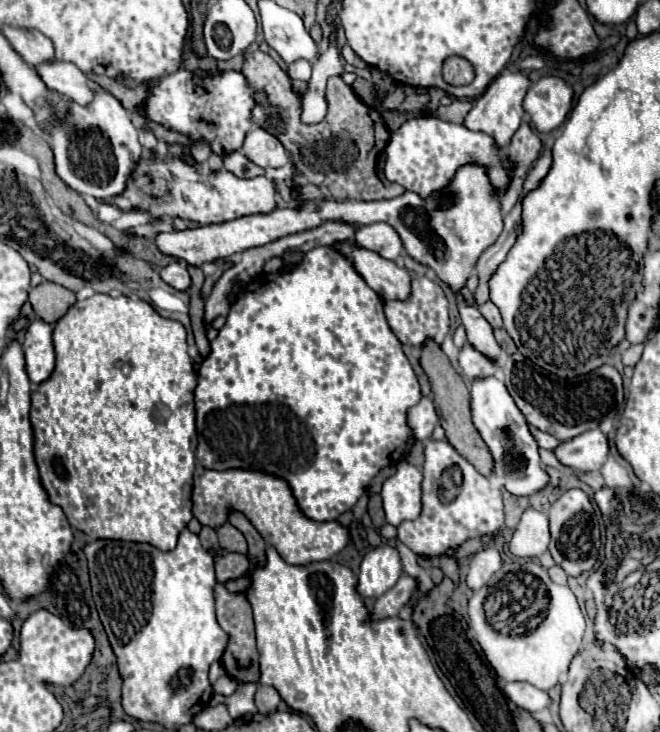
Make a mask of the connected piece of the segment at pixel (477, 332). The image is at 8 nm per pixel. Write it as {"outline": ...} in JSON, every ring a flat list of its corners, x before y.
{"outline":[[457,295,457,303,459,303,461,323,463,323,465,331,467,331,467,341,479,353,483,353,487,359,499,361,501,359,501,347,497,345,497,341,493,337,491,325,483,319,483,315,479,313,479,309,475,305,465,305,459,295]]}

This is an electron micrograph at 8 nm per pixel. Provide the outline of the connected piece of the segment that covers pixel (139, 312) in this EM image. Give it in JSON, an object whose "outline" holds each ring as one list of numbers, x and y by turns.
{"outline":[[97,293,85,301,77,301,67,315,63,315,53,327,53,343,57,353,55,371,47,381,43,381,35,393,31,393,31,425,35,435,35,459,39,465,43,487,49,493,49,499,59,505,69,523,79,531,87,533,93,539,123,539,135,543,149,543,161,551,171,551,177,545,181,529,193,519,191,513,191,491,193,491,193,471,195,471,195,403,193,391,197,387,197,377,193,371,191,357,187,355,187,335,185,327,179,321,161,317,149,303,141,299,129,299,125,295,111,297]]}

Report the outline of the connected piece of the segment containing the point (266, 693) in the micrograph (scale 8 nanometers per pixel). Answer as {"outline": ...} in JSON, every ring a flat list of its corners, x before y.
{"outline":[[265,687,265,689,257,689,255,693,255,705,259,709,259,713,273,713,281,703,279,693,273,687]]}

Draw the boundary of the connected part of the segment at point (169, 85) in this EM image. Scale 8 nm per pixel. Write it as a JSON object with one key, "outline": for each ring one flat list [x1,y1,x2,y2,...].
{"outline":[[181,69,159,79,145,101,145,117,151,121,187,135,193,143,207,141,211,151,219,157,241,149,251,123,251,107,255,105,251,85,241,71,223,71,215,77,201,77,193,71]]}

